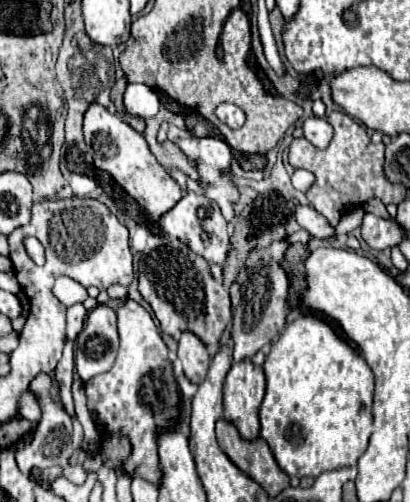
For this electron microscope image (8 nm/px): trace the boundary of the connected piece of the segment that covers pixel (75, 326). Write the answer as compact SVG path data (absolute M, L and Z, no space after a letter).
M73 304L69 310L67 310L67 338L69 340L75 340L77 334L81 332L83 328L83 322L87 318L87 310L83 304Z

